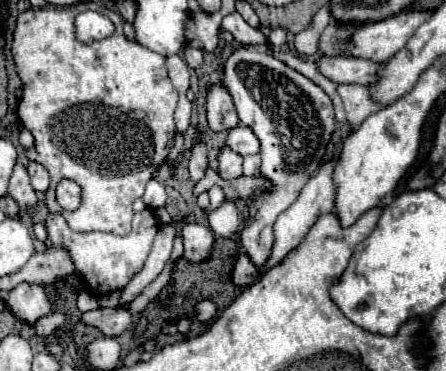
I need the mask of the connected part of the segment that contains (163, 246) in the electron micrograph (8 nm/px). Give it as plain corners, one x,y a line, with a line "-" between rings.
164,223
160,225
158,229
158,235
154,239
154,247
152,247
152,253
146,261
146,265
142,267
140,273
134,275
134,279
122,289
122,295
120,295
120,301
118,301
118,309
126,307
138,293
144,291
144,287
148,287
164,269
164,265
168,263
170,259
170,253
172,253
172,243
174,243
174,237
178,235
178,227
176,223

